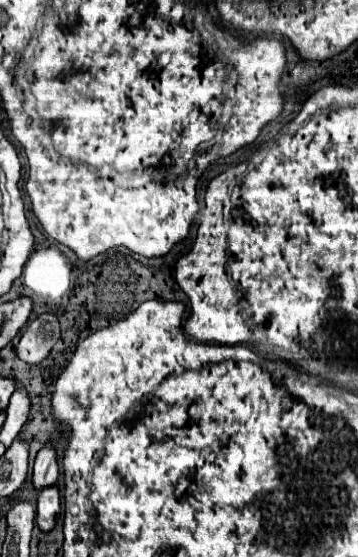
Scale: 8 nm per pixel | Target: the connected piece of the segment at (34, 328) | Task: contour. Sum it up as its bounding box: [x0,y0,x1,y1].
[17,312,61,364]

